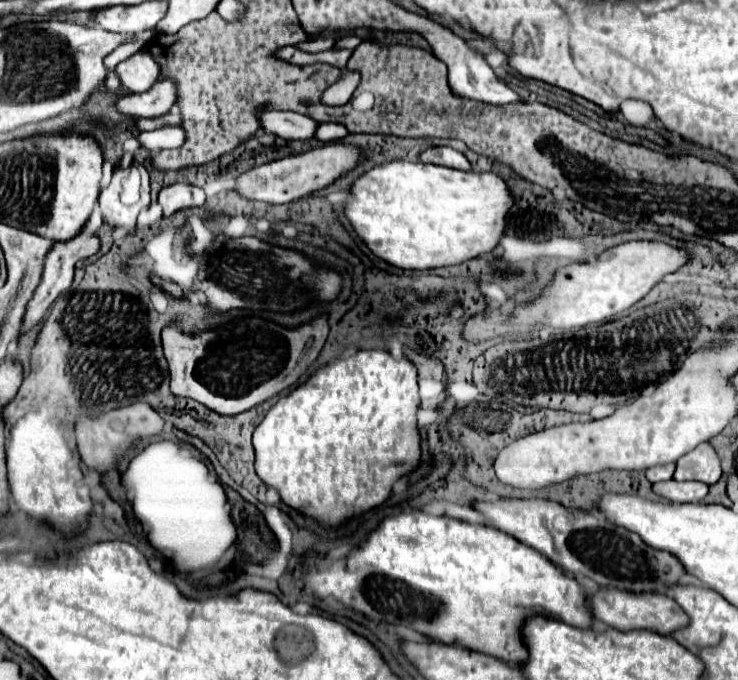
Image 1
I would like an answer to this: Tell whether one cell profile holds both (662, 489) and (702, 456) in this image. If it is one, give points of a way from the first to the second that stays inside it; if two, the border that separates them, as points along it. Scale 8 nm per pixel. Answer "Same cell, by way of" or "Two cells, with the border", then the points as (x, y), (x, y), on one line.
Two cells, with the border (673, 478), (675, 481), (678, 482), (701, 481), (701, 483), (706, 483), (709, 486)

